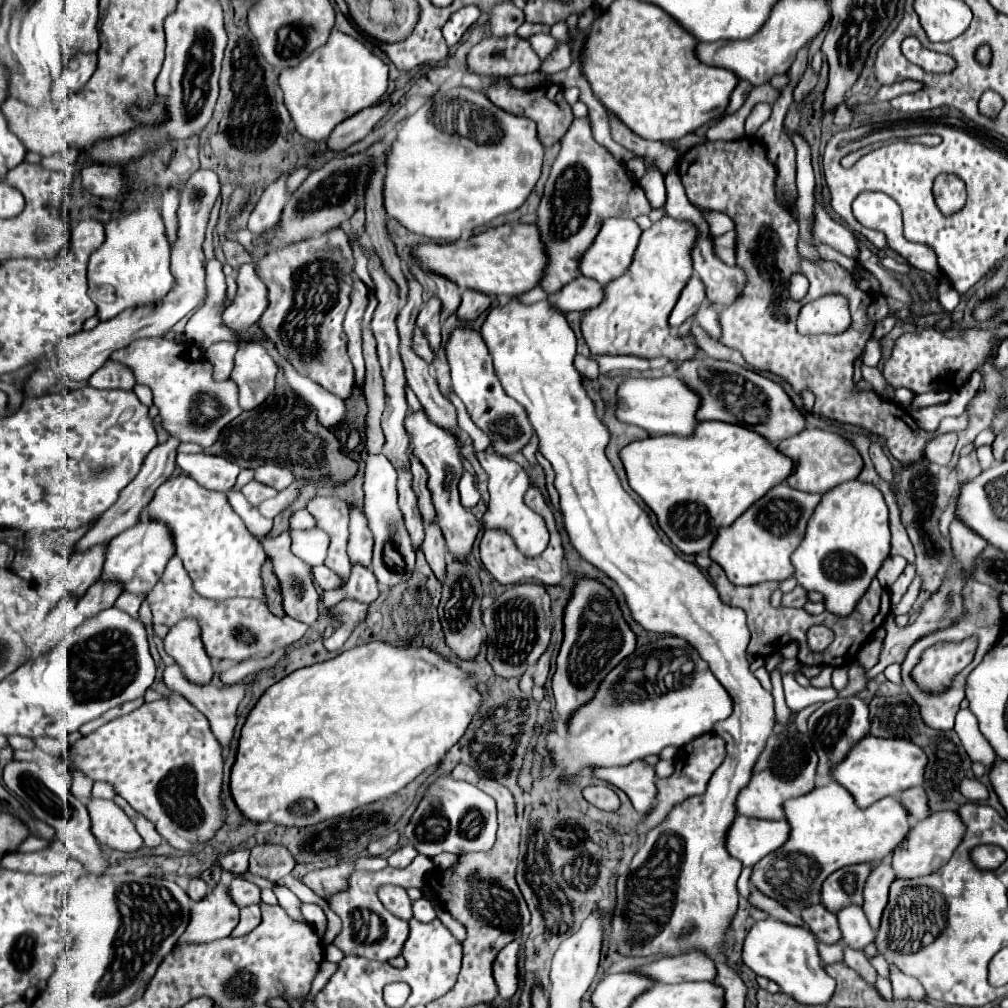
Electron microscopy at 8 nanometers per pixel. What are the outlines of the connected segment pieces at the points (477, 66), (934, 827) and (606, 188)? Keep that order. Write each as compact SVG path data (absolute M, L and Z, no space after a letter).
M520 36L484 38L468 54L470 72L486 76L512 76L540 70L540 58Z
M938 812L938 814L930 814L928 818L924 818L922 822L918 822L906 836L906 840L894 850L892 856L892 870L896 874L896 878L918 878L918 876L926 876L936 872L938 868L942 868L952 852L956 850L960 838L962 838L962 820L954 814L946 812Z
M588 118L574 120L560 140L560 154L556 156L556 160L552 164L542 202L538 206L536 226L540 230L540 238L542 238L544 252L548 258L546 274L542 276L538 286L542 286L546 292L556 292L566 282L574 280L578 276L578 258L582 256L582 250L586 250L586 246L590 246L590 242L594 242L594 238L606 218L618 216L618 218L632 218L634 220L640 214L650 214L650 210L652 210L650 202L648 202L644 190L640 188L640 184L626 172L626 168L618 160L614 160L614 156L610 156L610 152L604 146L600 146L592 138Z

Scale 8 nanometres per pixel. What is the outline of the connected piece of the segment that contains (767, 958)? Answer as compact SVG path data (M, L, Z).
M772 918L758 920L746 934L742 960L756 976L774 980L780 986L780 992L790 994L802 1004L822 1004L834 994L836 982L824 972L816 938L808 928L790 926Z

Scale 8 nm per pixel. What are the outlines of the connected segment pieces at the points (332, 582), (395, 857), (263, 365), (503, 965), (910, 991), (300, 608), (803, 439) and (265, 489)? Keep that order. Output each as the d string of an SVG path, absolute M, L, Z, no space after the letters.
M326 566L312 568L312 576L314 576L314 582L322 590L330 590L330 588L338 588L340 586L340 578L330 568L326 568Z
M406 844L404 848L400 848L388 856L388 864L394 868L406 868L416 856L418 856L418 852L410 844Z
M246 342L236 352L232 378L240 388L240 406L250 410L266 400L266 394L274 390L276 364L270 354L256 342Z
M510 942L506 948L500 950L494 962L494 978L500 990L500 998L508 1000L518 990L518 954L520 942Z
M890 966L890 984L892 984L892 994L894 998L914 998L914 1000L924 1000L924 990L922 984L900 972L896 966Z
M288 530L282 532L276 538L260 538L266 546L266 554L272 558L274 564L274 574L280 580L280 588L282 588L282 596L284 596L284 610L288 616L292 616L294 620L300 620L304 624L314 624L318 618L318 602L320 602L320 594L314 588L314 582L310 578L310 566L304 564L300 558L296 558L290 550L290 534Z
M804 428L796 436L786 438L784 442L778 444L778 452L786 454L788 458L794 460L794 470L786 478L786 484L790 488L796 488L802 492L824 494L826 490L838 486L840 482L858 478L858 474L862 470L862 458L848 440L844 440L838 434L818 430L818 428Z
M252 480L252 482L248 482L248 484L242 488L242 494L248 498L248 502L250 502L252 506L258 506L258 504L264 502L266 498L272 498L272 496L276 494L276 490L270 488L270 486L266 486L266 484L260 484L260 482Z

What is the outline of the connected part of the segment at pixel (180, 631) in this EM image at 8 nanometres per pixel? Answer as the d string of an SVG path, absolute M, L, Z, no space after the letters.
M192 618L170 628L168 636L164 638L164 648L168 656L172 656L180 666L188 682L198 686L212 682L212 662L206 658L206 650L202 648L198 634L198 624Z

